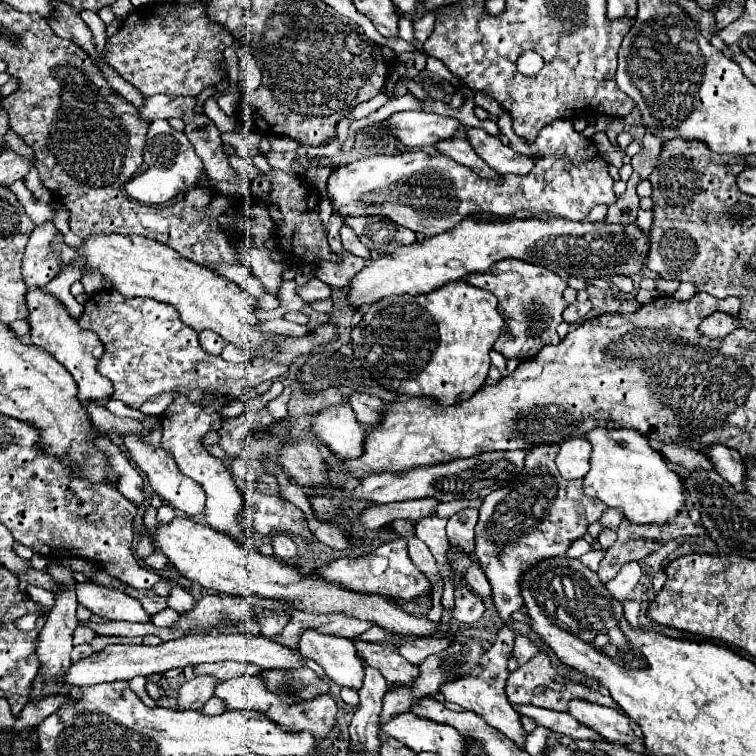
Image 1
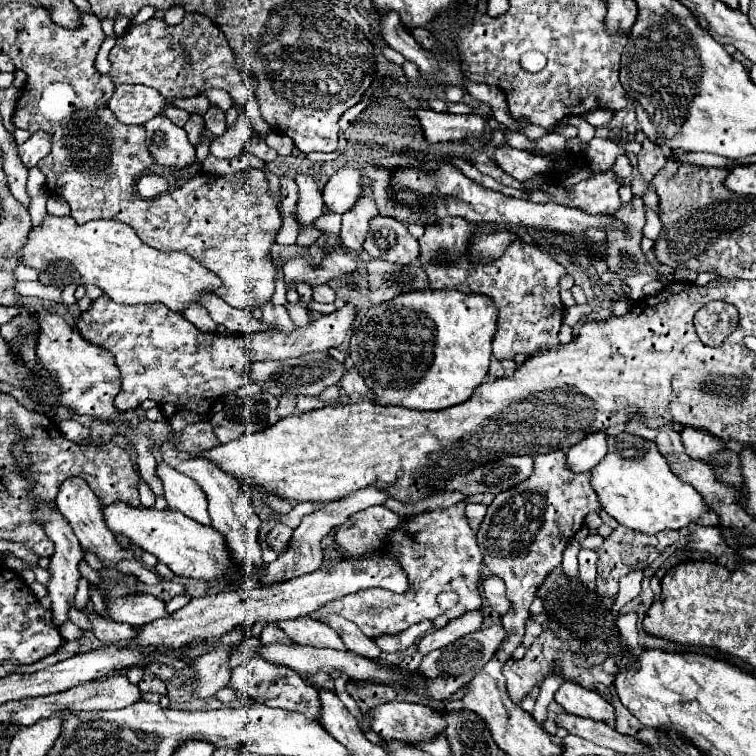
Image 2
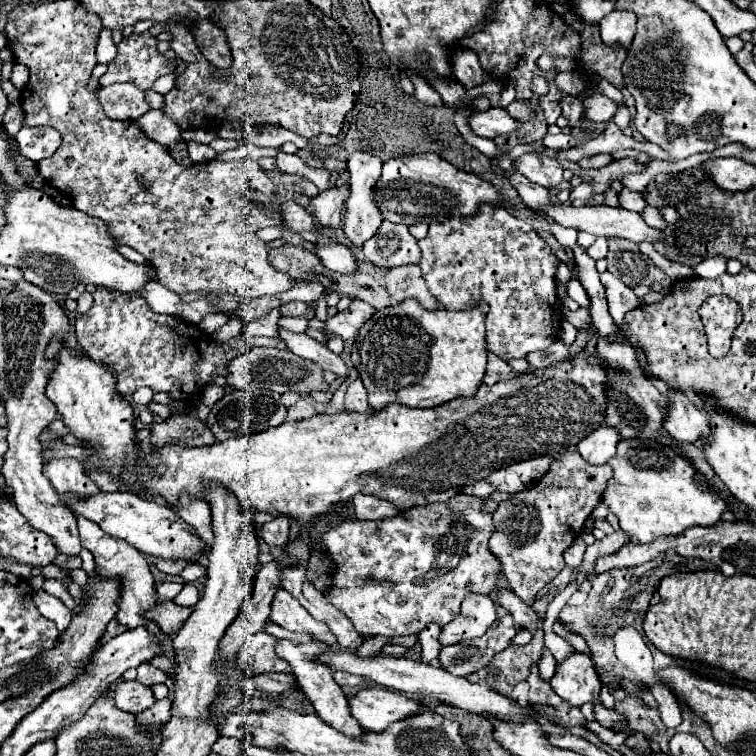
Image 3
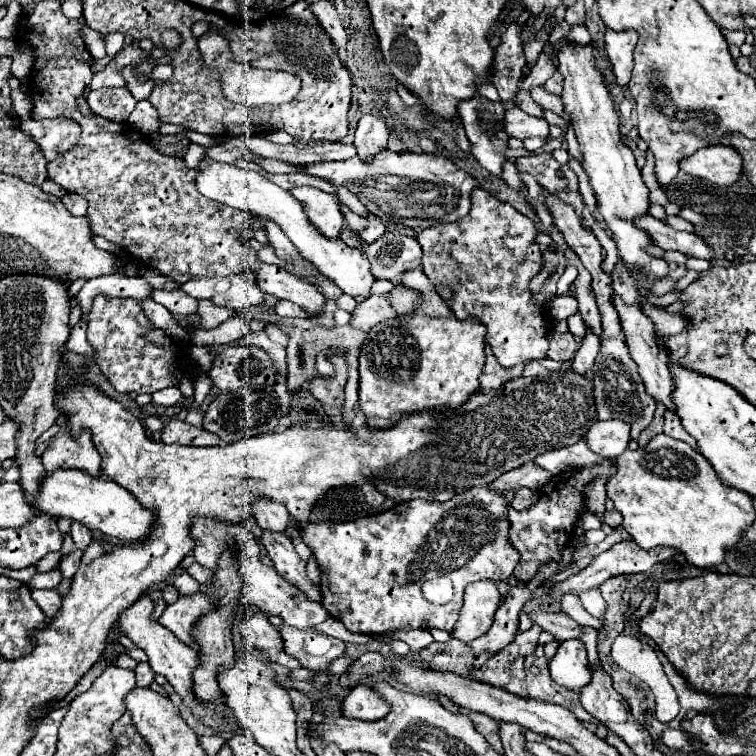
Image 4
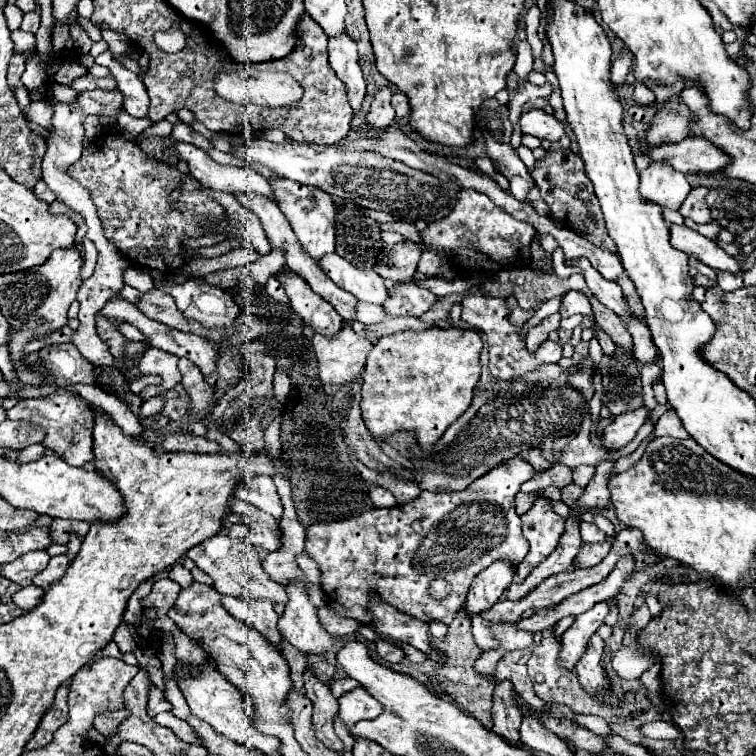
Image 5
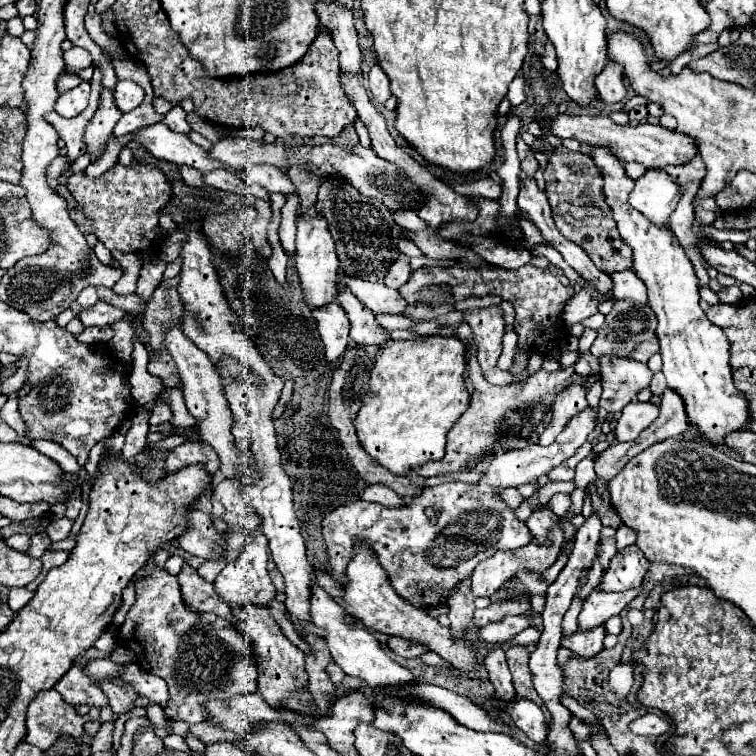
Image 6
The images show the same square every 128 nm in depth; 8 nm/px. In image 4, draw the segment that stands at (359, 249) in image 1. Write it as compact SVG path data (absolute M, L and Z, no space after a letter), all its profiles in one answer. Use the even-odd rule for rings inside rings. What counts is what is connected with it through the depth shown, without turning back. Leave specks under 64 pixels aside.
M364 114L356 128L356 148L360 160L370 160L374 154L382 152L388 140L388 124L380 114ZM370 214L370 216L368 216L368 222L370 222L370 226L368 226L366 230L362 230L362 232L360 232L360 238L362 238L366 244L376 242L376 240L378 240L380 236L384 236L384 232L386 232L384 222L382 222L378 216Z

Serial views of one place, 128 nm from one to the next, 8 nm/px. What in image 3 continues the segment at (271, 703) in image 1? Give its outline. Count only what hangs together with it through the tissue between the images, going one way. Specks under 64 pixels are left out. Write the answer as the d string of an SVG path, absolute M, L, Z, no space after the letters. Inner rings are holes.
M268 632L254 634L240 650L238 662L246 674L264 674L264 672L292 672L286 660L280 660L274 652L276 636Z

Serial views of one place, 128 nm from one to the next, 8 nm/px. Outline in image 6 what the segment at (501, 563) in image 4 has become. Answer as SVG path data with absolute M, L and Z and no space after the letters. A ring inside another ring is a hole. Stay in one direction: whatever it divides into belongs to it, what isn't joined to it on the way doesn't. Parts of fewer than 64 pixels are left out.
M586 408L586 410L578 412L576 416L570 418L566 428L558 434L556 442L550 444L550 446L526 444L524 448L510 450L510 452L504 452L504 454L496 454L488 462L484 478L474 486L464 484L464 482L452 482L452 484L440 484L440 486L424 488L424 492L418 498L414 498L412 504L402 506L402 508L386 508L386 506L380 506L380 504L356 500L356 502L350 502L350 504L344 504L344 506L332 510L322 520L324 542L328 546L328 556L330 556L330 572L332 572L330 576L336 578L336 582L340 582L342 586L346 584L344 570L346 570L346 564L350 562L350 558L352 558L352 542L354 542L354 538L360 536L362 540L366 540L374 548L374 552L378 554L380 564L384 566L384 570L390 576L390 582L392 582L394 590L402 598L406 598L416 608L442 604L450 596L452 588L472 574L472 570L476 568L478 562L490 558L496 550L520 548L520 546L528 544L530 538L532 538L530 532L528 532L528 526L518 522L514 512L498 498L498 490L508 488L508 486L520 486L520 484L534 482L540 476L548 474L552 468L556 468L558 464L562 464L566 458L570 458L586 442L586 438L594 432L596 416L598 416L598 408ZM430 508L438 512L438 522L436 524L428 522L426 512Z

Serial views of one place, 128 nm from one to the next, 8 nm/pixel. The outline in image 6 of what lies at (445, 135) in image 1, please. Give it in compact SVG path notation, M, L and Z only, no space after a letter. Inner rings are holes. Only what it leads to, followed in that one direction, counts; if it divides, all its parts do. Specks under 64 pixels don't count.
M560 114L548 122L550 130L558 138L576 138L578 142L596 146L604 144L604 148L612 148L616 156L620 156L622 164L626 162L640 162L646 168L664 168L668 164L680 166L692 160L692 156L698 152L696 144L688 136L680 136L680 132L668 130L660 124L640 124L640 126L618 126L606 116L568 116Z

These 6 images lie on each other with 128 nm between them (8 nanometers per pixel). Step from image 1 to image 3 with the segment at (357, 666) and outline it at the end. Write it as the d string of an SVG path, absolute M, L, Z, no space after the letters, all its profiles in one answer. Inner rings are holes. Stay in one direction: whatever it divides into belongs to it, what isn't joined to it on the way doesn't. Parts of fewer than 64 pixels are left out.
M282 586L276 588L270 620L290 632L310 632L316 640L322 640L330 646L336 642L336 636L326 628L326 624L312 618L312 614L308 614L306 608Z

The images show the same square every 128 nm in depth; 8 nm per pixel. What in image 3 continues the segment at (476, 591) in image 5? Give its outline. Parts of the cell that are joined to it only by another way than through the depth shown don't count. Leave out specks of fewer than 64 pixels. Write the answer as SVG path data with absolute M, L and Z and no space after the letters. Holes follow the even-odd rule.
M472 594L462 602L460 616L442 628L440 644L450 646L462 640L484 636L484 632L496 620L496 602L488 594Z

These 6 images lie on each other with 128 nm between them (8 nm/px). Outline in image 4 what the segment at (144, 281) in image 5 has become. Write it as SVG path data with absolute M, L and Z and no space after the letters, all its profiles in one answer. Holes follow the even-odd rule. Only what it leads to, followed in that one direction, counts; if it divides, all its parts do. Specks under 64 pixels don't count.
M152 290L152 300L166 306L174 314L192 314L196 312L196 300L182 290L166 292L166 290Z

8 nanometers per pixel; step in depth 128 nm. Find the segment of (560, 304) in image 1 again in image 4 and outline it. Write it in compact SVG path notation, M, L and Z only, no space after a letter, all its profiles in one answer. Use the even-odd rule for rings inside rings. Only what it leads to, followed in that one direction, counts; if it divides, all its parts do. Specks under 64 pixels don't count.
M476 186L472 190L472 208L466 216L452 224L438 224L432 228L422 230L416 236L418 244L424 250L422 268L426 276L432 280L432 284L454 284L456 296L452 302L452 312L456 318L478 318L486 328L486 342L492 348L492 354L496 356L498 364L502 368L512 368L516 364L528 364L532 360L544 360L548 358L548 328L546 328L546 312L544 306L532 304L532 294L528 288L528 282L538 274L542 268L542 256L540 248L536 244L536 224L520 214L516 208L512 208L506 202L496 200L486 190Z

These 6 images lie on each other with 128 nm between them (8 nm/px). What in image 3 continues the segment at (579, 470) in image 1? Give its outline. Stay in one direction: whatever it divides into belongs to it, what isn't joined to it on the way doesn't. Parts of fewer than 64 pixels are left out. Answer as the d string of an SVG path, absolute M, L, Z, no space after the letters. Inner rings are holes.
M600 426L578 444L578 452L590 464L606 464L612 456L616 456L618 442L620 432L616 432L614 426Z

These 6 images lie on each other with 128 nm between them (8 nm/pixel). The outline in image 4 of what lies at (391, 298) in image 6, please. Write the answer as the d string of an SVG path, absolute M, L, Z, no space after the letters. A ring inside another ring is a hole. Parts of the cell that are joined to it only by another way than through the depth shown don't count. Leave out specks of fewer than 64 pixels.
M204 158L200 162L200 166L198 166L196 188L198 188L200 194L204 194L210 200L216 200L216 202L222 202L226 206L252 212L254 216L258 214L260 218L270 218L270 220L278 222L278 226L284 230L284 234L290 238L290 242L298 248L298 252L306 260L312 260L312 264L328 280L332 280L344 294L350 294L350 296L370 296L372 284L376 282L376 278L370 272L370 264L368 264L366 256L360 250L348 248L340 238L326 240L308 222L308 216L304 214L302 204L296 198L292 198L290 192L278 188L270 180L262 178L258 172L242 170L242 168L236 168L232 164L220 164L220 162Z

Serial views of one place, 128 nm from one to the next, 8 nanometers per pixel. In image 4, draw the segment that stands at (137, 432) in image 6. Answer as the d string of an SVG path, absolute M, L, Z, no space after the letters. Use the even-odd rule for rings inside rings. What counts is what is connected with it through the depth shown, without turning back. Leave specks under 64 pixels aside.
M170 386L170 388L164 388L164 390L152 394L152 404L156 404L156 406L174 406L180 400L182 400L182 394L180 394L178 386Z

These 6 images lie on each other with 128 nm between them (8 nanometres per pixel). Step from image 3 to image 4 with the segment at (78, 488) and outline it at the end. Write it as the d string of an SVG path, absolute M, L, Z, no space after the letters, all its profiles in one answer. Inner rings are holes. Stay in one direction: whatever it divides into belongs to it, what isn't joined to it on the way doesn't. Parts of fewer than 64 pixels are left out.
M60 414L58 434L48 440L48 448L42 454L42 464L46 472L58 468L82 468L92 476L100 476L100 454L94 448L92 434L82 430L78 436L72 436L68 416Z

